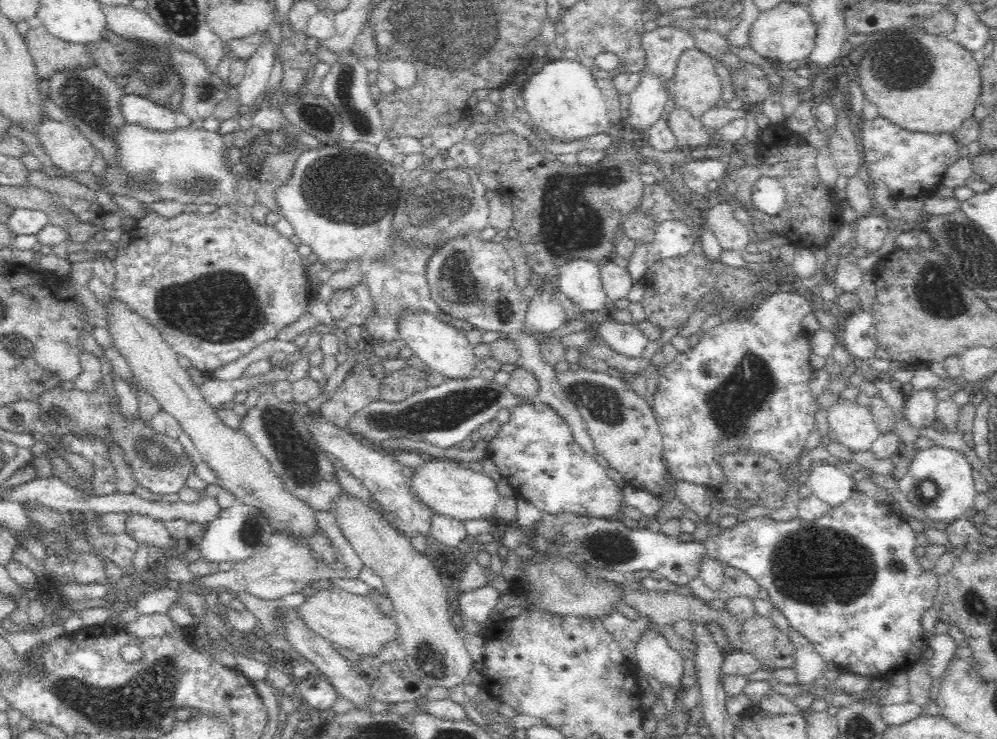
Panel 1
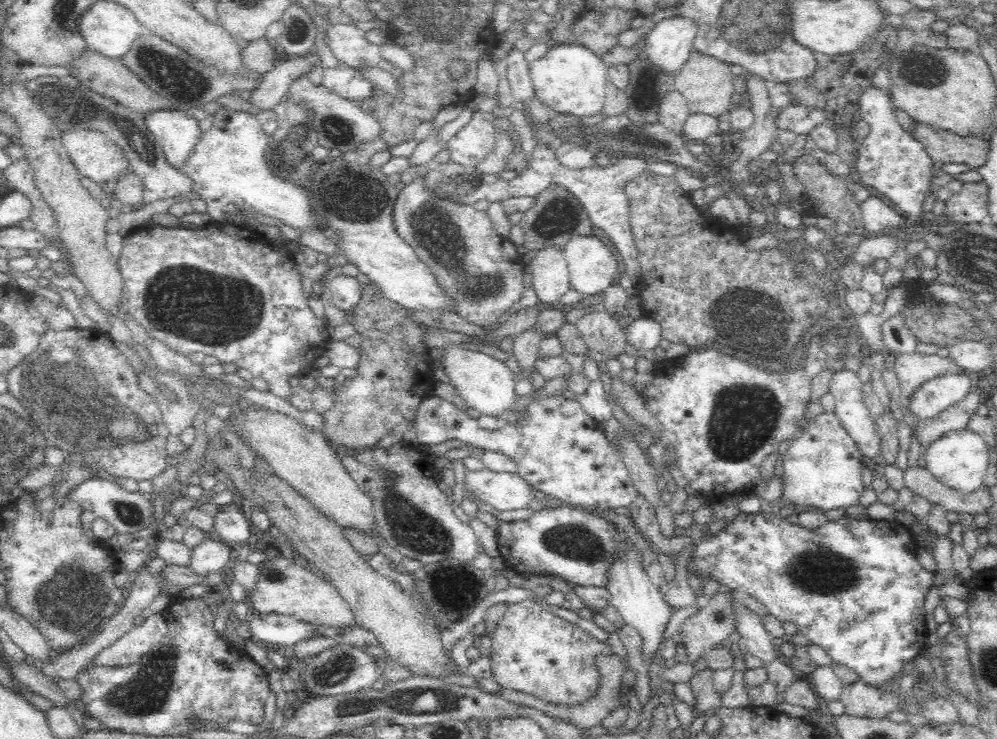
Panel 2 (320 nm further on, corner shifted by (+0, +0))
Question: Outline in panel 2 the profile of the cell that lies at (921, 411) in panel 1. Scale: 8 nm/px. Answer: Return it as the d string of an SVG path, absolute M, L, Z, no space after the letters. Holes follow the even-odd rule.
M965 374L932 378L918 388L916 394L912 396L912 402L906 406L916 420L933 418L964 400L964 396L975 385L975 378Z

